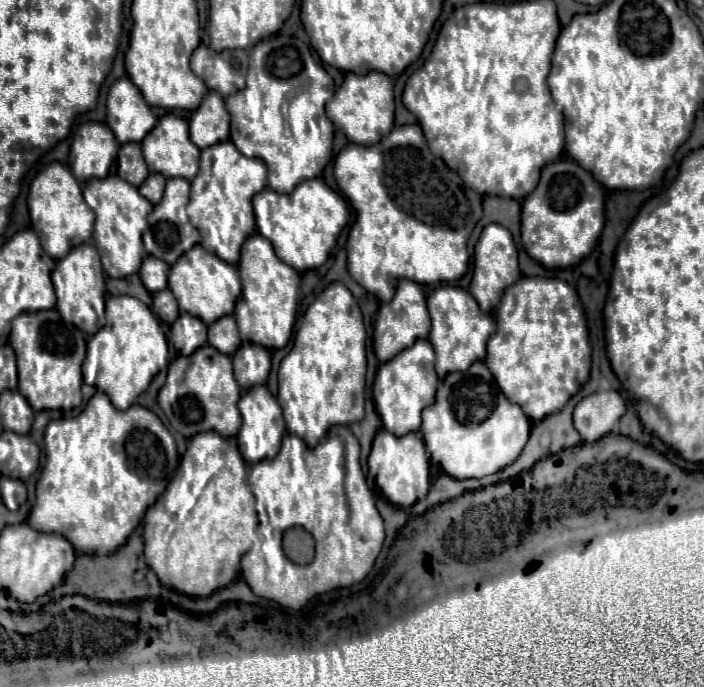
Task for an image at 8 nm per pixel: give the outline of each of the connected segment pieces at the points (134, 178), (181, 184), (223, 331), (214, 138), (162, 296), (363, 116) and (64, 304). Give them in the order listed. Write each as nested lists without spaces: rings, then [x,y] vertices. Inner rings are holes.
[[[124,143],[118,151],[118,175],[138,187],[148,177],[148,167],[142,157],[140,143]]]
[[[168,179],[166,189],[164,189],[164,199],[148,215],[148,231],[144,233],[144,247],[150,255],[156,255],[158,259],[164,259],[170,265],[184,251],[188,251],[196,243],[200,243],[200,233],[196,227],[190,225],[188,215],[186,215],[188,193],[190,193],[190,183],[186,179]]]
[[[226,315],[208,327],[208,343],[224,355],[232,355],[240,347],[238,327],[232,315]]]
[[[210,91],[190,119],[190,139],[200,147],[230,139],[230,115],[220,93]]]
[[[164,289],[164,291],[158,291],[154,293],[154,305],[152,305],[152,311],[168,325],[172,325],[178,317],[178,303],[172,295],[172,291]]]
[[[370,71],[368,75],[346,73],[344,83],[340,85],[332,101],[326,103],[326,115],[352,143],[378,143],[394,125],[392,79],[380,71]]]
[[[92,245],[74,247],[52,271],[56,309],[66,323],[76,325],[84,333],[96,333],[105,324],[105,280],[98,251]]]

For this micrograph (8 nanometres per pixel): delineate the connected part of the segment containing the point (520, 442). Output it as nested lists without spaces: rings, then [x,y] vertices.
[[[482,361],[468,371],[448,373],[436,391],[436,401],[422,411],[420,433],[430,459],[454,479],[480,479],[518,459],[528,435],[530,421],[520,407],[512,405]]]

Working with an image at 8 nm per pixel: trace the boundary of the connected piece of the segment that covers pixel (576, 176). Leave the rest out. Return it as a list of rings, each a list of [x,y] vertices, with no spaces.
[[[558,159],[542,169],[540,183],[522,201],[521,209],[521,242],[524,250],[534,261],[542,263],[544,267],[572,267],[578,265],[584,257],[590,255],[594,249],[600,233],[604,227],[604,187],[582,169],[578,163],[570,159]]]

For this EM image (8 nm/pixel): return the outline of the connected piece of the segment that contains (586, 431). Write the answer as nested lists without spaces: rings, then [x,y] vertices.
[[[596,391],[574,407],[574,427],[582,441],[594,443],[608,435],[624,413],[626,405],[618,391]]]

